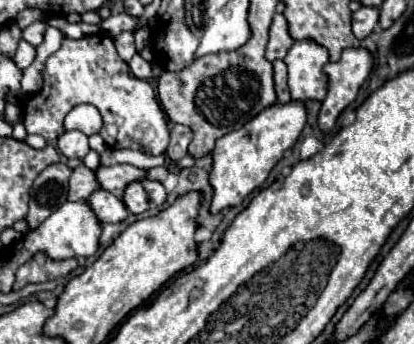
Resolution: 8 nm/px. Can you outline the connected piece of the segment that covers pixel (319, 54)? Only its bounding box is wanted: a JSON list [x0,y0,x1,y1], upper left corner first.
[283,39,329,99]

